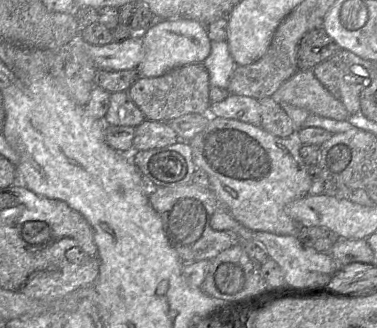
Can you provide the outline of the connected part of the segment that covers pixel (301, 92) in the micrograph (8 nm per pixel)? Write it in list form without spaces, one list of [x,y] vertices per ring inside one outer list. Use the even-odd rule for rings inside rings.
[[[298,70],[271,98],[335,120],[348,120],[351,115],[344,104],[323,86],[313,70]]]

